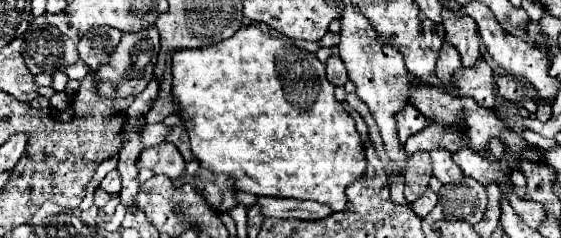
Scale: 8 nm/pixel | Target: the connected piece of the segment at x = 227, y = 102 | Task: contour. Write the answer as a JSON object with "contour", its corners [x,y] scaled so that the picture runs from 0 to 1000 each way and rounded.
{"contour":[[[469,92],[447,101],[440,118],[426,118],[408,168],[376,185],[351,210],[319,210],[308,227],[308,403],[323,454],[319,487],[333,521],[333,563],[340,580],[340,630],[344,655],[358,681],[358,706],[376,714],[380,731],[401,731],[419,756],[419,790],[455,815],[455,824],[501,824],[501,832],[529,832],[529,840],[561,840],[572,857],[586,857],[594,891],[608,891],[619,874],[619,824],[615,790],[619,773],[640,756],[651,723],[651,613],[643,588],[643,563],[633,538],[633,504],[622,487],[622,471],[597,420],[597,361],[579,328],[579,277],[565,252],[558,218],[537,210],[515,176],[501,176],[480,151],[476,109]]]}

